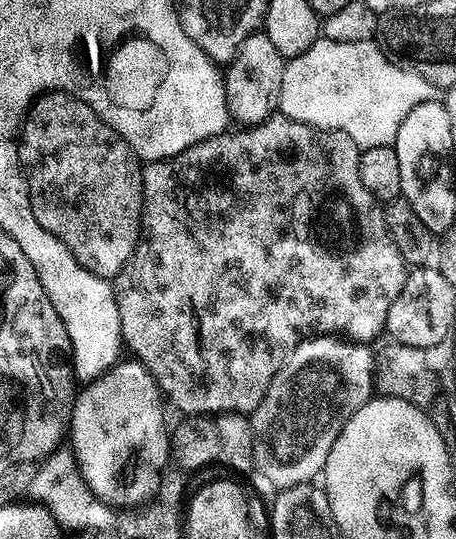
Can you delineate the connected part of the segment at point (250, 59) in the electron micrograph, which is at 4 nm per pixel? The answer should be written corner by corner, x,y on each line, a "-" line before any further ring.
256,32
245,36
232,56
226,63
223,74
223,100
225,110
239,121
240,127
255,126
258,122
264,122
270,118
277,106
279,97
279,85
283,79
285,60
277,48
273,48
269,36
262,32

